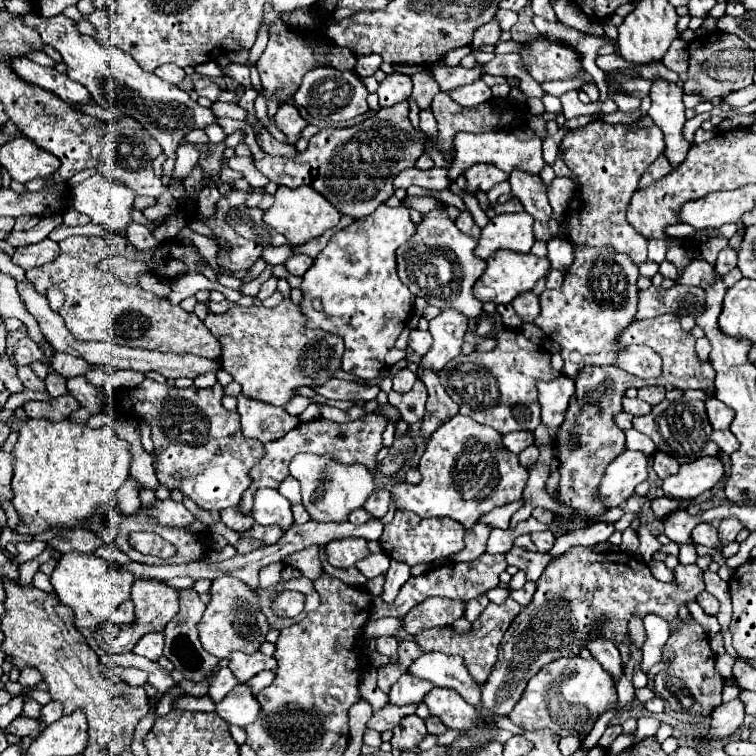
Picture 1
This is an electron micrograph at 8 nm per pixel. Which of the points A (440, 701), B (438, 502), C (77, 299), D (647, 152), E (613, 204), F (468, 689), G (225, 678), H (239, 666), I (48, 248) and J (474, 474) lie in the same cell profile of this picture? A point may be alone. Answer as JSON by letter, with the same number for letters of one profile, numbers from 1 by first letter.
{"A":1,"B":2,"C":3,"D":4,"E":4,"F":5,"G":6,"H":7,"I":8,"J":2}

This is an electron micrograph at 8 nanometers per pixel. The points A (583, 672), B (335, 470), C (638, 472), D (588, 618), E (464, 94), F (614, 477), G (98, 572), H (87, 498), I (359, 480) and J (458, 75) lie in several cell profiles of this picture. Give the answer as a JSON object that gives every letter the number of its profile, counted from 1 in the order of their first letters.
{"A":1,"B":2,"C":3,"D":4,"E":5,"F":3,"G":6,"H":7,"I":2,"J":8}

